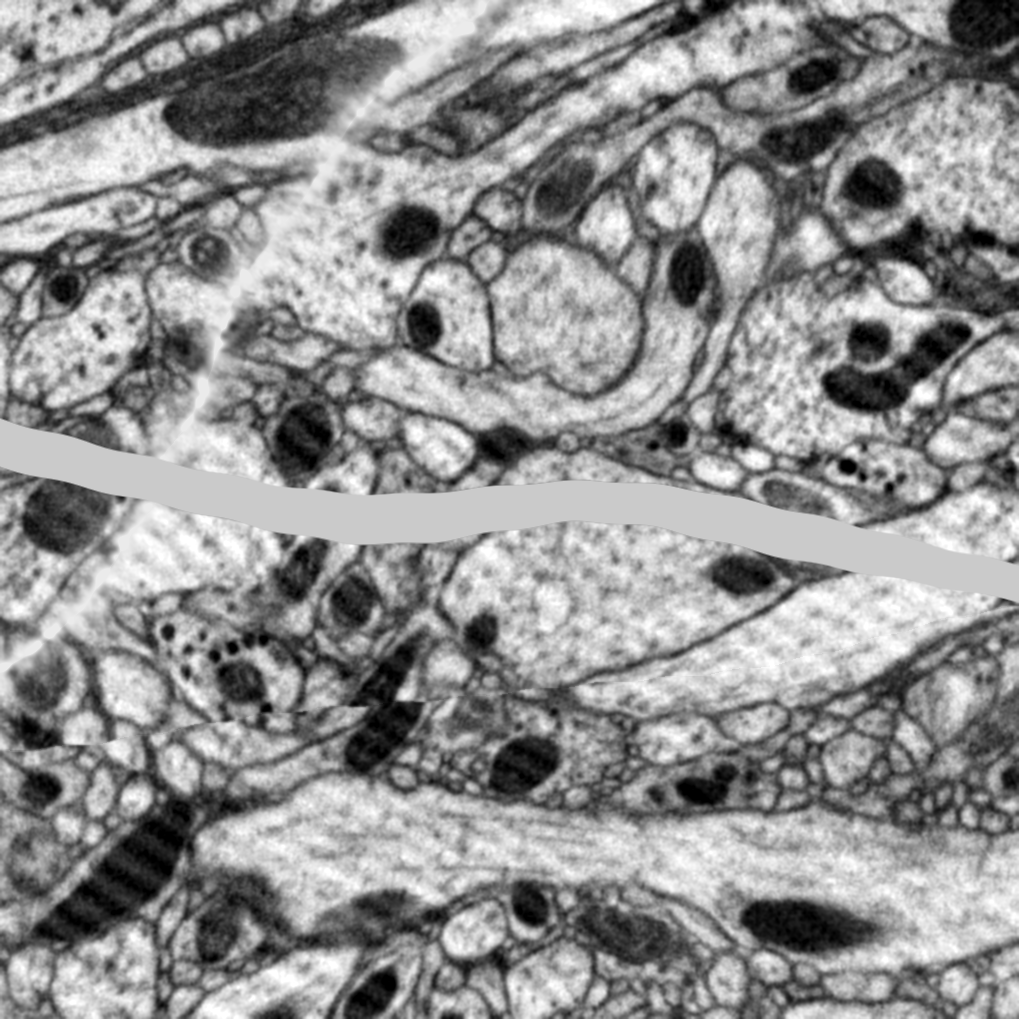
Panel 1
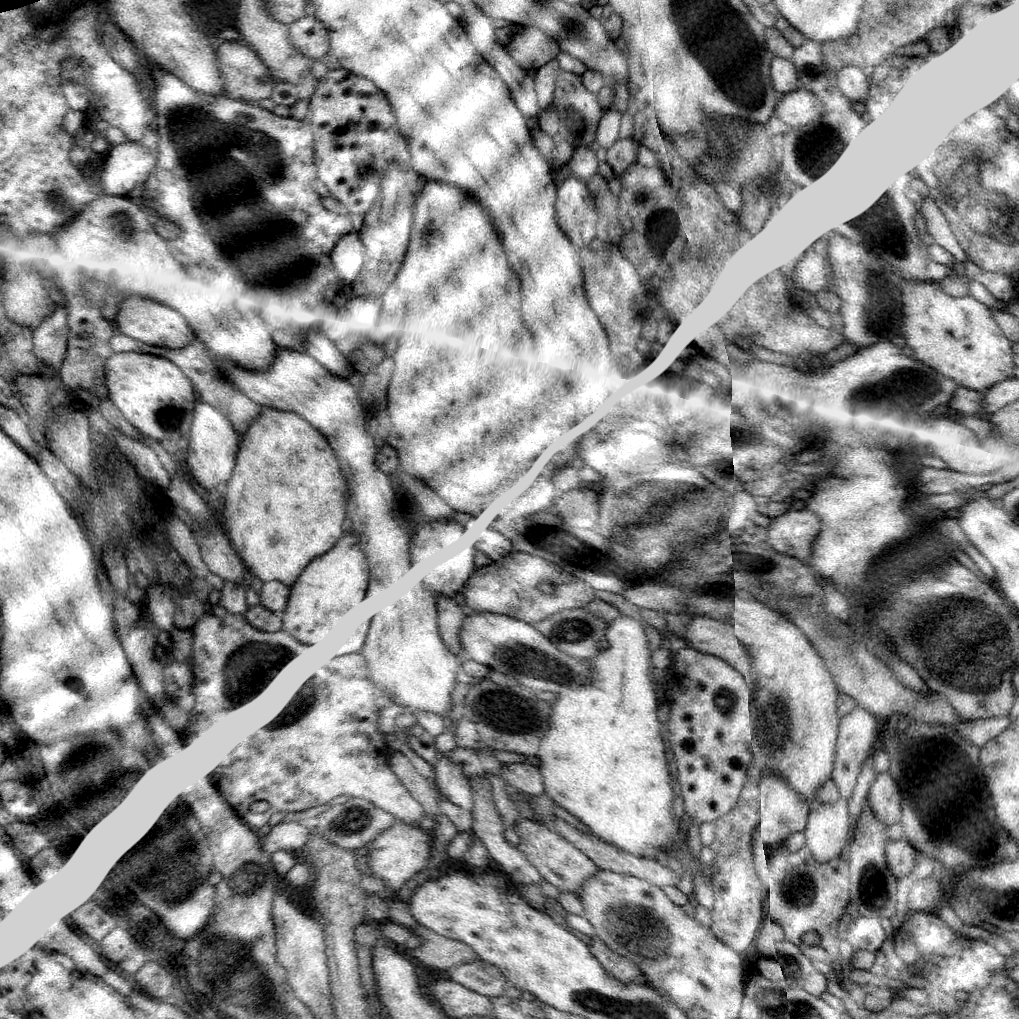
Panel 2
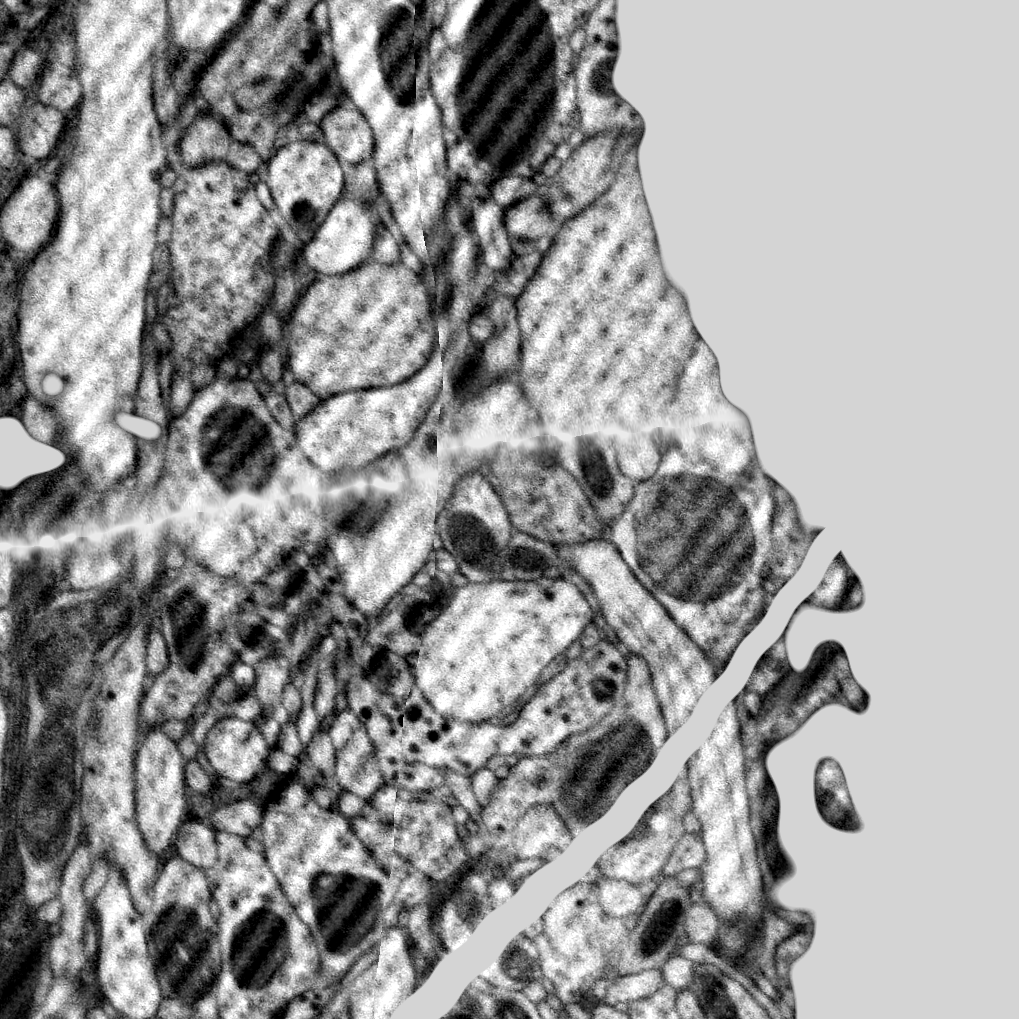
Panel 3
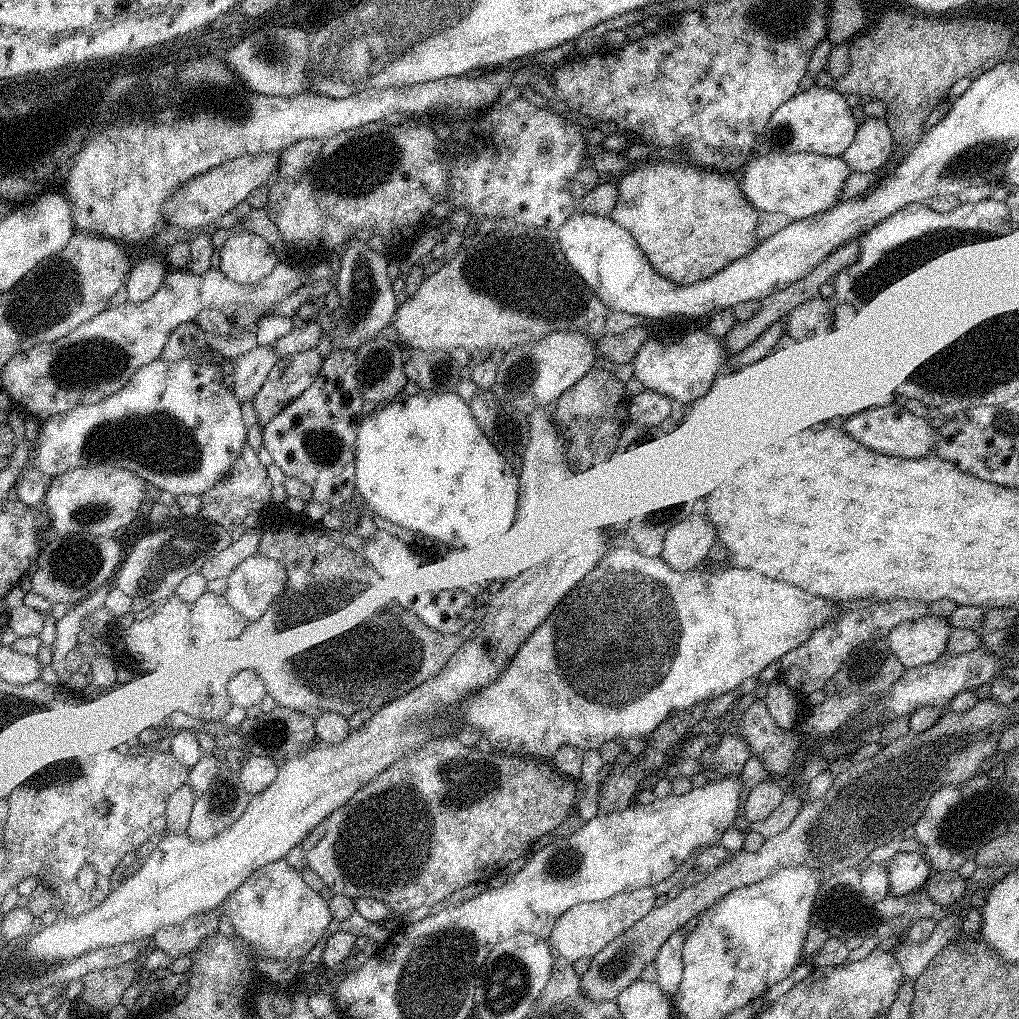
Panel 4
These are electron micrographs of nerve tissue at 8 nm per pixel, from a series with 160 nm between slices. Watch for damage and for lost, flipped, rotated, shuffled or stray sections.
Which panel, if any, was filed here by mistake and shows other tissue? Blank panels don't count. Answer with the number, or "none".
none

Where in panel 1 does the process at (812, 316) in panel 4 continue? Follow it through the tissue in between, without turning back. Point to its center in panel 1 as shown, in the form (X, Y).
(707, 469)

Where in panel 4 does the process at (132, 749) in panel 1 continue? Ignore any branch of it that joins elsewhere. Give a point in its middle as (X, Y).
(249, 688)

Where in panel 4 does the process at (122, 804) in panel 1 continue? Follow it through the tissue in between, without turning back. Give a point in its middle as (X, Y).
(260, 774)

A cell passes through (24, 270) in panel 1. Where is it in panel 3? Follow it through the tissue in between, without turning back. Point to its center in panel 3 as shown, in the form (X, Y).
(197, 841)

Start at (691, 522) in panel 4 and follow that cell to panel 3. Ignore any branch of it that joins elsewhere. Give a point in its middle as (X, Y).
(639, 459)

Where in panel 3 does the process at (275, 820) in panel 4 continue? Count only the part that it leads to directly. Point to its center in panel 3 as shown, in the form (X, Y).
(686, 681)

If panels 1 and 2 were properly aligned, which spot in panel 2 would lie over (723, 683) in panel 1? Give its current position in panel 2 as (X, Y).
(545, 265)

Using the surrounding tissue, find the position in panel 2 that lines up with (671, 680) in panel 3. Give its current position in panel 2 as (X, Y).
(765, 606)

